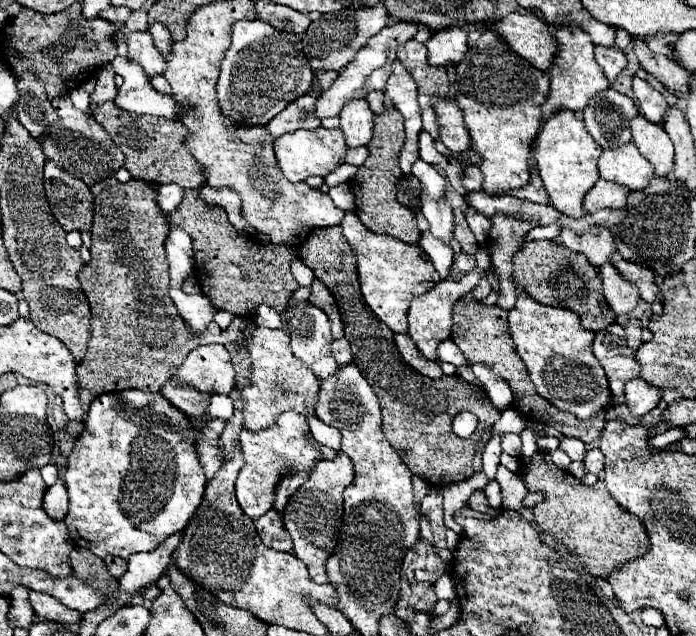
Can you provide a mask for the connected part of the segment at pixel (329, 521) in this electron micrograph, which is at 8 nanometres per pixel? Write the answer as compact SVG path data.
M344 452L330 462L320 462L312 476L296 490L296 494L288 500L284 508L284 526L294 540L294 554L308 566L308 572L316 584L326 584L326 568L324 562L332 554L340 524L342 524L342 492L352 482L354 468L350 458Z

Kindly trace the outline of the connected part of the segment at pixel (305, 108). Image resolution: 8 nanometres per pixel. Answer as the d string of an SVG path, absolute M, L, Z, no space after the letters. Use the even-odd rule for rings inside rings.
M314 78L312 92L306 92L306 96L288 104L288 108L284 108L284 112L280 112L280 116L276 116L272 122L268 122L268 130L272 132L272 136L278 138L282 134L288 134L288 132L294 132L300 128L314 130L314 128L322 126L320 118L314 114L320 92L322 92L322 88L320 88L318 80Z

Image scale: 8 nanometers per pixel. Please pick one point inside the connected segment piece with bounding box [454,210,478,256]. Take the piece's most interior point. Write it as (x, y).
(464, 235)

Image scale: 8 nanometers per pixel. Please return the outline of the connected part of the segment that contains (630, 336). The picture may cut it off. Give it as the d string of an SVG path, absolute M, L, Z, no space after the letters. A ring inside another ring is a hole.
M628 320L626 322L626 342L628 342L628 348L632 350L638 350L642 346L642 338L640 338L640 332L642 332L642 324L640 320Z

